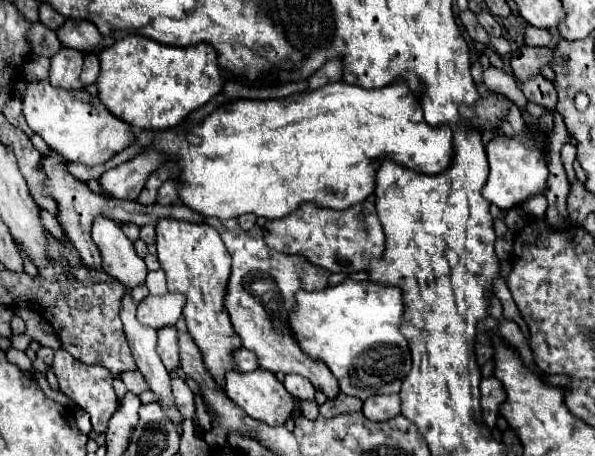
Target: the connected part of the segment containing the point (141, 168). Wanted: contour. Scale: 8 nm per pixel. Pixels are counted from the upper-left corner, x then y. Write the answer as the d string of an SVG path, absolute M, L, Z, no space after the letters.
M153 150L137 154L133 160L123 162L113 170L107 170L99 178L99 184L103 192L107 192L113 198L135 200L143 190L147 178L151 176L151 172L155 172L163 162L165 162L163 154L157 154Z

